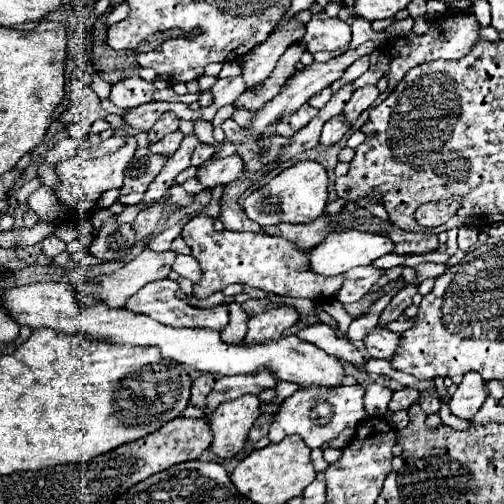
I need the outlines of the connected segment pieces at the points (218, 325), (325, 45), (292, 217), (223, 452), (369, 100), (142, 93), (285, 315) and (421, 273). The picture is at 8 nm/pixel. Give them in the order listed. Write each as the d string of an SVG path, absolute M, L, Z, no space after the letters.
M167 278L149 282L149 284L145 284L139 292L135 292L129 298L127 310L137 312L137 314L147 314L153 320L157 320L161 324L167 324L167 326L173 326L173 328L181 328L181 326L203 326L203 328L211 328L211 330L223 330L225 328L225 324L229 322L229 310L227 310L227 306L215 306L215 308L187 306L185 300L181 300L181 298L175 296L177 288L179 288L179 284L173 282L173 280L167 280Z
M313 14L313 18L307 22L303 44L305 44L305 50L311 54L321 50L335 52L339 48L345 48L349 42L351 42L351 28L339 18L325 18L325 16Z
M297 162L295 166L283 170L279 176L275 176L267 186L255 190L251 196L245 198L245 214L255 220L259 226L269 224L309 224L317 220L317 216L325 214L327 206L327 172L317 162Z
M253 394L221 402L209 416L209 426L213 430L213 444L209 450L219 458L237 456L243 450L247 434L259 414L259 398Z
M371 84L371 86L363 86L363 88L357 88L355 92L353 92L353 96L351 96L351 100L347 102L347 106L345 106L345 116L347 116L347 120L351 122L351 124L355 124L355 120L359 118L359 114L363 112L363 110L367 110L375 100L377 100L377 96L379 96L381 92L379 92L379 88L375 86L375 84Z
M129 76L111 86L109 100L121 108L137 108L141 104L151 102L151 96L153 96L151 82L145 82L139 76Z
M291 306L273 308L269 312L249 318L249 332L245 344L261 344L261 340L279 340L299 320L299 314Z
M431 262L419 264L419 266L415 266L415 272L417 272L415 282L421 284L423 280L427 280L427 278L437 278L437 276L445 274L447 270L449 270L449 264L431 264Z

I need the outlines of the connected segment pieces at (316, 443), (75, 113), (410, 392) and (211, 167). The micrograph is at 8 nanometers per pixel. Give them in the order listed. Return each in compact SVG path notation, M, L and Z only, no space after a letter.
M337 386L337 388L311 388L311 390L297 390L289 396L279 412L273 416L269 428L269 440L281 442L289 434L297 434L309 448L321 448L329 440L337 438L347 426L357 426L367 418L363 408L363 386Z
M81 80L71 82L73 100L67 112L63 112L61 122L75 122L75 124L93 124L99 118L105 118L109 112L101 106L99 96L93 92L91 86L81 84Z
M401 388L401 390L395 390L393 392L393 398L389 402L389 410L397 412L397 410L407 410L413 402L417 402L419 398L419 390L413 390L413 388Z
M233 154L221 160L203 162L197 170L197 180L205 188L215 188L219 184L233 182L241 172L243 172L243 160L237 154Z

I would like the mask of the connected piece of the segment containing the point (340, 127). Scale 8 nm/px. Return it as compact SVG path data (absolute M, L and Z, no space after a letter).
M337 114L335 118L331 118L331 120L323 126L321 144L323 144L323 146L333 146L333 144L337 144L349 130L351 130L351 124L345 120L343 114Z

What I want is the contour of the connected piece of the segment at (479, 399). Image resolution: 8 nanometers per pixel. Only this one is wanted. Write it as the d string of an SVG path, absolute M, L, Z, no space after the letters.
M467 372L451 398L451 414L463 420L471 420L479 412L487 396L487 382L477 376L477 372Z

